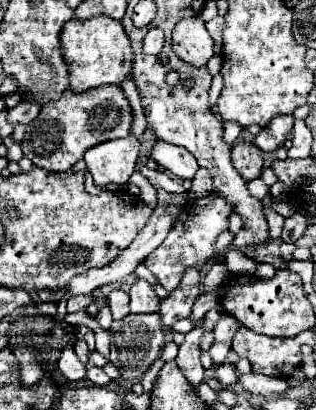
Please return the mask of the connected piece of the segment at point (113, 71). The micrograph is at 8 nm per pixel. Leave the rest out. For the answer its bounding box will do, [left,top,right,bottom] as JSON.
[60,17,134,93]

